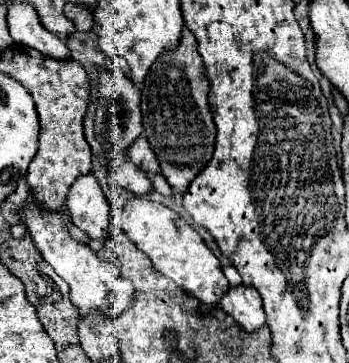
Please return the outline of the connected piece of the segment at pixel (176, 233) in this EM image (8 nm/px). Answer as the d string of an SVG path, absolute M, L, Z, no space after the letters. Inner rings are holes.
M132 197L124 203L124 207L120 207L118 225L132 239L132 243L150 257L152 267L158 273L178 283L186 293L194 295L196 299L216 305L230 289L228 279L224 277L214 253L206 247L202 237L170 207L150 201L146 197Z

